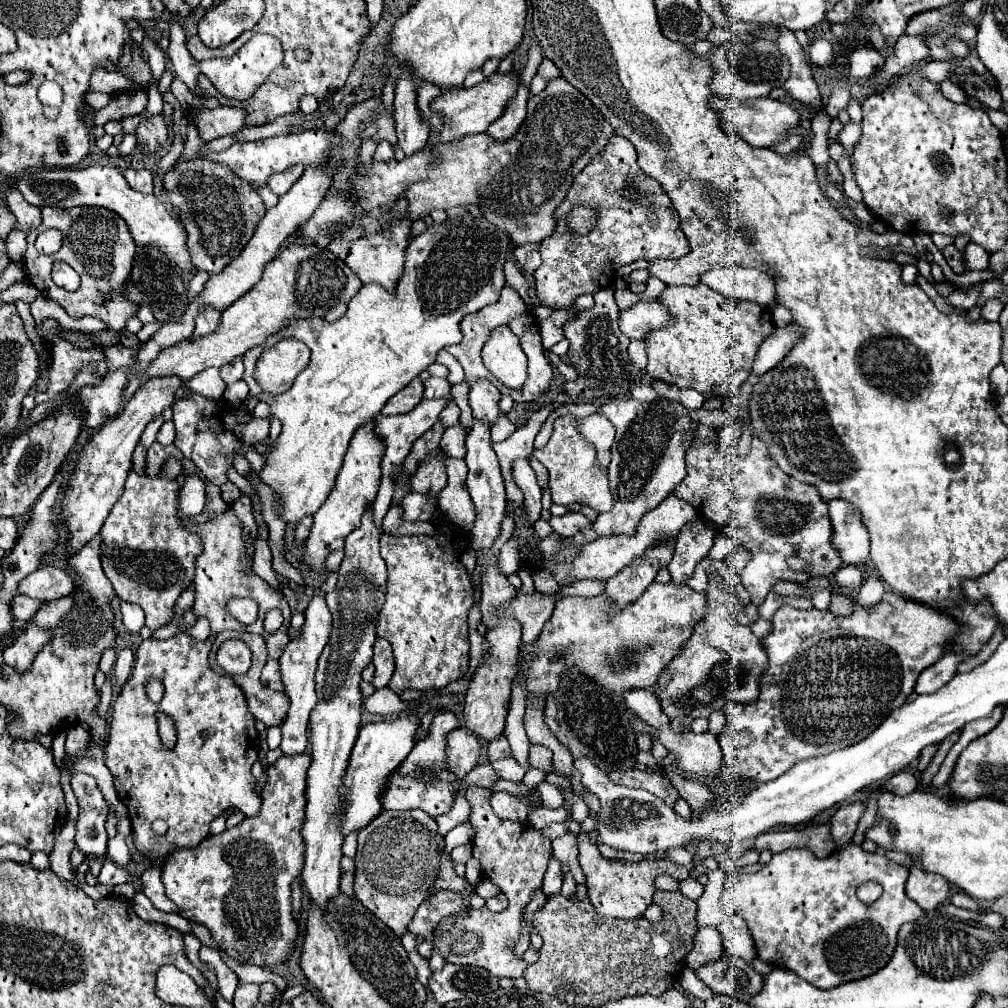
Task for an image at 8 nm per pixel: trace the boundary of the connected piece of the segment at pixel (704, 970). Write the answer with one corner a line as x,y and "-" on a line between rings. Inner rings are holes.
722,954
718,960
708,962
694,970
694,974
706,982
714,994
726,994
744,1002
748,994
756,994
762,986
762,976
754,966
742,958

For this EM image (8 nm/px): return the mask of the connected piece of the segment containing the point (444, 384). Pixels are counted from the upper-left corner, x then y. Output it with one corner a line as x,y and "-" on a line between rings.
428,378
424,380
424,400
436,400
436,398
446,398
448,396
448,380
444,378

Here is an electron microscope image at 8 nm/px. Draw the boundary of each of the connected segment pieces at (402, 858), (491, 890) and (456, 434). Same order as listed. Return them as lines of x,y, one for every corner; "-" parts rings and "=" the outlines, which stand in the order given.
422,810
380,812
368,826
358,832
356,852
356,898
382,918
396,936
408,932
408,922
418,906
440,890
464,890
468,882
454,872
452,858
444,852
444,836
438,834
438,824
=
484,880
484,882
480,882
480,884
478,884
478,888
476,888
476,894
480,894
484,900
490,900
490,898
498,896
498,894
500,894
500,890
498,890
496,886
492,886
492,882
=
458,422
456,426
446,428
446,432
444,432
444,436
442,436
442,442
440,442
440,448
446,450
448,456
462,458
462,456
466,454
464,440
466,440
466,428

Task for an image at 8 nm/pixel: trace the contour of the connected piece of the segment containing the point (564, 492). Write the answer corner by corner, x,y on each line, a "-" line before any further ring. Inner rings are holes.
572,414
558,416
554,422
554,432
550,442
540,450
540,462
548,468
550,474
550,488
552,488
552,502
570,506
574,502
584,502
596,512
612,510
612,492
608,488
608,470
598,468
596,464
596,448
588,442
580,430
580,420

